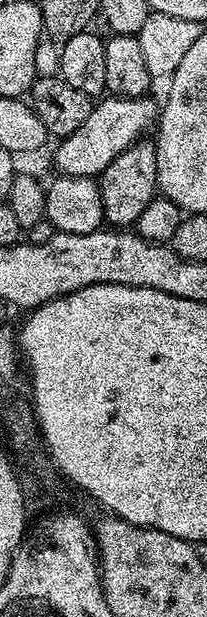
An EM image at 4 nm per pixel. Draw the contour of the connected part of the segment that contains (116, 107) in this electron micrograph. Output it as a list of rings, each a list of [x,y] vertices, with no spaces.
[[[103,97],[92,106],[89,117],[81,121],[81,125],[68,135],[58,140],[59,148],[55,151],[56,172],[65,175],[89,175],[98,177],[104,169],[131,144],[139,142],[147,130],[154,128],[157,123],[157,103],[151,97],[142,99],[121,99],[118,97]]]

